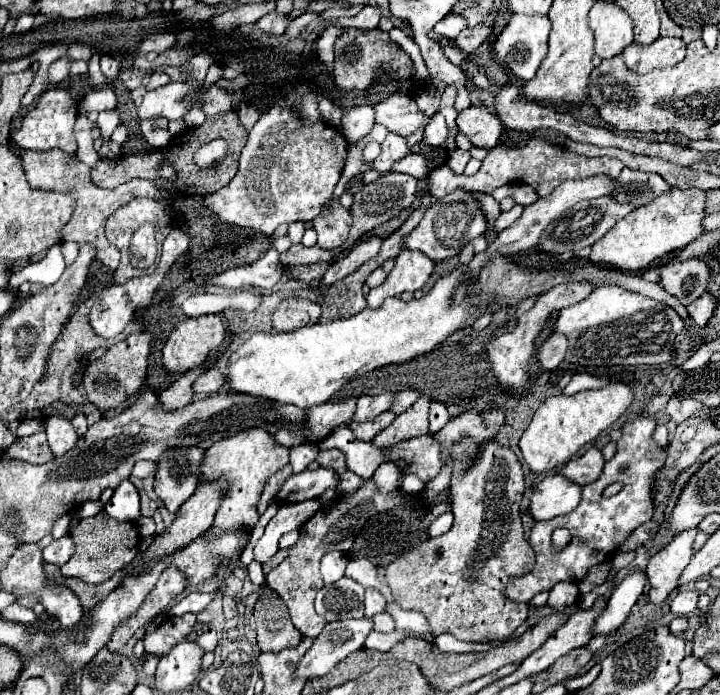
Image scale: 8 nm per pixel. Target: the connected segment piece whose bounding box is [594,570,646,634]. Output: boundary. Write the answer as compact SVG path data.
M634 570L614 588L606 612L594 624L594 634L606 634L624 624L630 608L636 604L638 596L642 594L644 578L646 578L644 570Z

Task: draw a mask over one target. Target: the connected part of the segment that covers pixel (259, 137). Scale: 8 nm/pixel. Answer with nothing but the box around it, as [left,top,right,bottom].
[204,106,348,236]

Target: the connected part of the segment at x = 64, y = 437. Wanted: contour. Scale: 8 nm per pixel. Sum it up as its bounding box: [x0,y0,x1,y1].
[46,414,78,456]

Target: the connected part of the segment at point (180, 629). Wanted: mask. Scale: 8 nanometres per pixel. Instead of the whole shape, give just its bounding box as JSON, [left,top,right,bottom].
[144,614,196,656]

